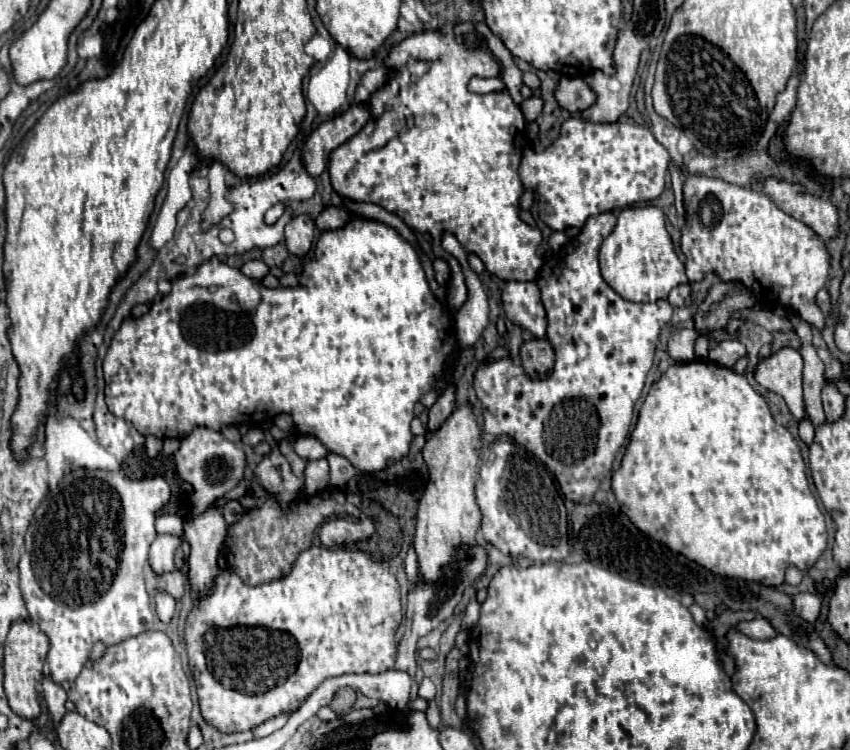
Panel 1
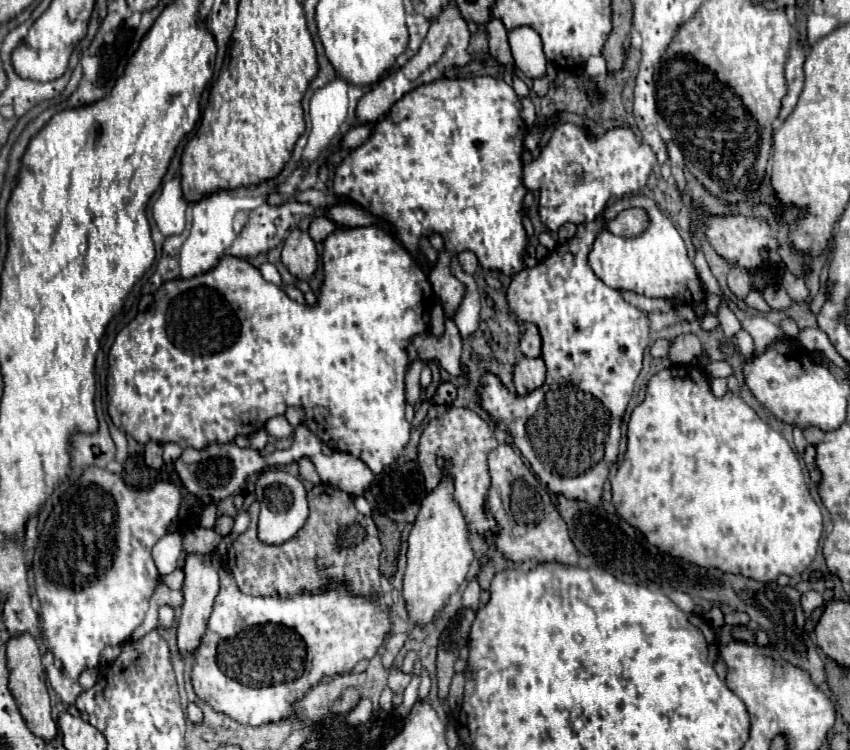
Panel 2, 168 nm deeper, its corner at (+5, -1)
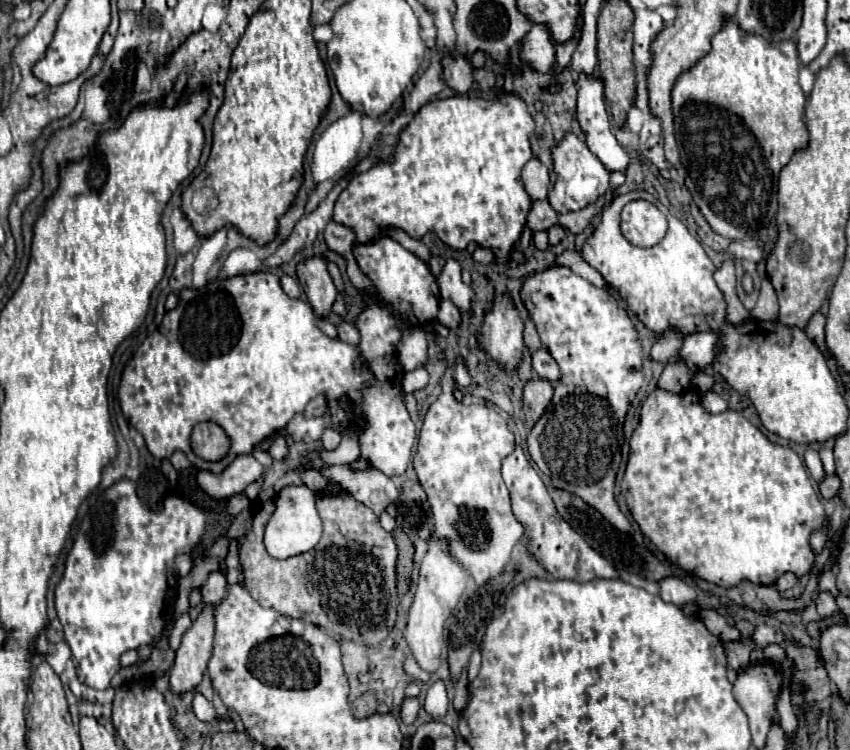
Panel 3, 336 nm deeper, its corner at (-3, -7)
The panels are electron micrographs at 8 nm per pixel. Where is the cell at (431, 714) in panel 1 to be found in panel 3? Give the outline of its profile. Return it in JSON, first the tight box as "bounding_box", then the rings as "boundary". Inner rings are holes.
{"bounding_box":[406,538,468,672],"boundary":[[[430,538],[428,552],[422,558],[420,564],[420,576],[416,594],[412,600],[412,606],[408,610],[408,626],[406,626],[406,640],[408,646],[418,662],[418,666],[426,672],[436,672],[440,666],[440,654],[444,644],[444,624],[450,616],[450,612],[456,608],[464,588],[468,582],[468,572],[460,562],[452,558],[452,552],[448,550],[448,542],[444,538]]]}

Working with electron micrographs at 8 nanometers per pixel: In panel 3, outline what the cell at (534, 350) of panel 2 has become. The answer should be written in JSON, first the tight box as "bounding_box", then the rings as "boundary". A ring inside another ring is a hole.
{"bounding_box":[532,350,560,382],"boundary":[[[536,350],[532,354],[532,370],[534,370],[534,374],[538,374],[540,378],[546,378],[550,382],[556,382],[560,378],[558,364],[548,350]]]}

